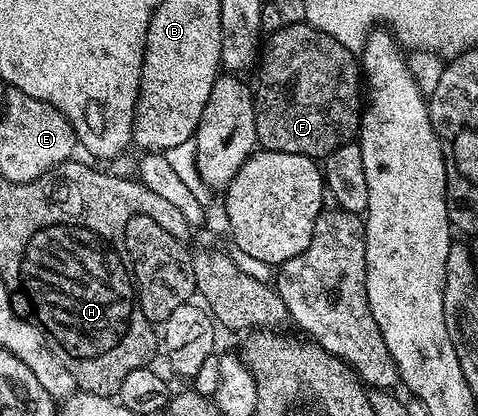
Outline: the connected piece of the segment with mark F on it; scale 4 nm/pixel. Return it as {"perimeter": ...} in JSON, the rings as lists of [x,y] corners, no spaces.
{"perimeter":[[[305,22],[301,24],[283,23],[280,30],[271,32],[265,37],[260,49],[260,59],[256,64],[257,72],[258,85],[255,83],[252,88],[254,94],[254,113],[256,114],[256,134],[258,135],[259,145],[265,151],[325,158],[331,156],[340,146],[351,143],[357,137],[364,111],[364,76],[360,71],[359,57],[355,53],[349,52],[340,42],[336,42],[336,38],[324,34],[319,28],[314,28]]]}

